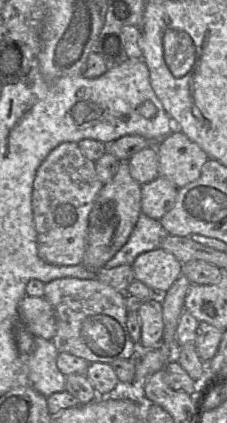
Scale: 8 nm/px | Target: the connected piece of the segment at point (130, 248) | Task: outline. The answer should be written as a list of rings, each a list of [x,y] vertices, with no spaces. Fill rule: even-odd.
[[[141,213],[127,242],[105,264],[105,267],[112,269],[122,265],[132,265],[140,254],[159,249],[167,235],[170,234],[163,228],[160,221]]]

